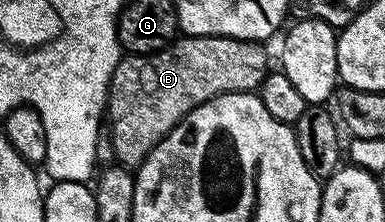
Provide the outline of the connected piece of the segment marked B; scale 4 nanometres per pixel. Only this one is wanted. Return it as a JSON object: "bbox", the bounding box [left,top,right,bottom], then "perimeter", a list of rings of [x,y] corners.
{"bbox":[105,36,271,165],"perimeter":[[[179,36],[159,53],[126,55],[110,77],[105,120],[117,164],[141,165],[168,134],[200,103],[225,93],[257,90],[271,68],[265,44],[231,37]]]}

